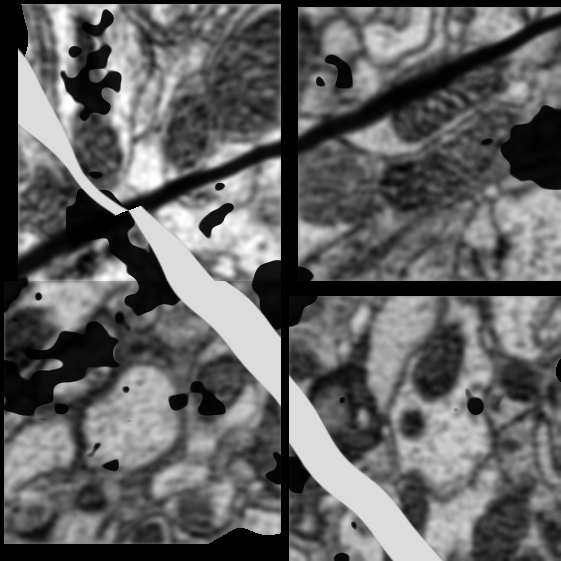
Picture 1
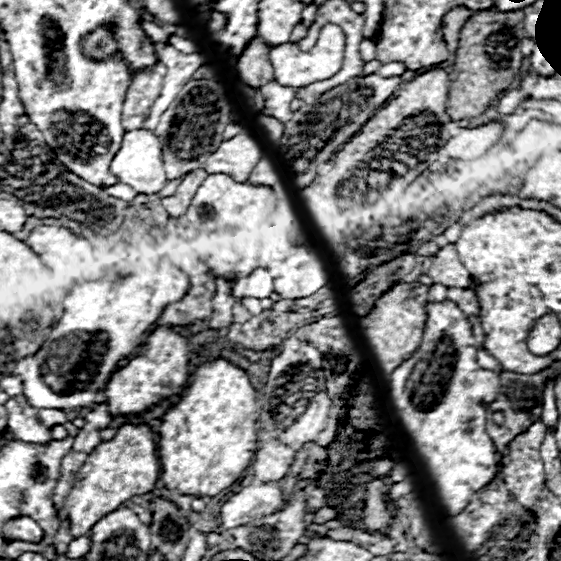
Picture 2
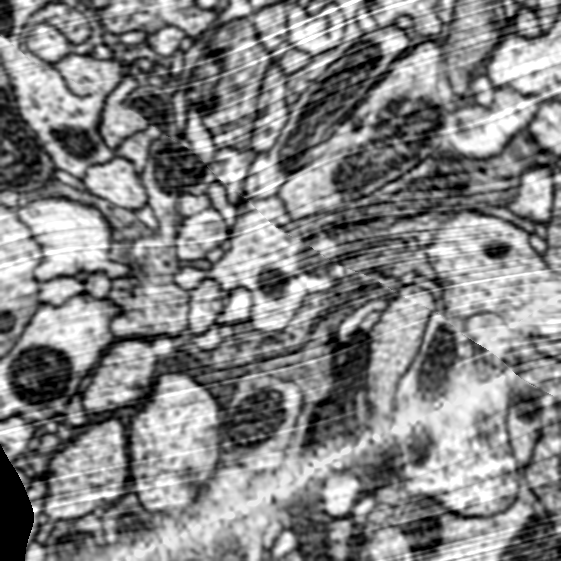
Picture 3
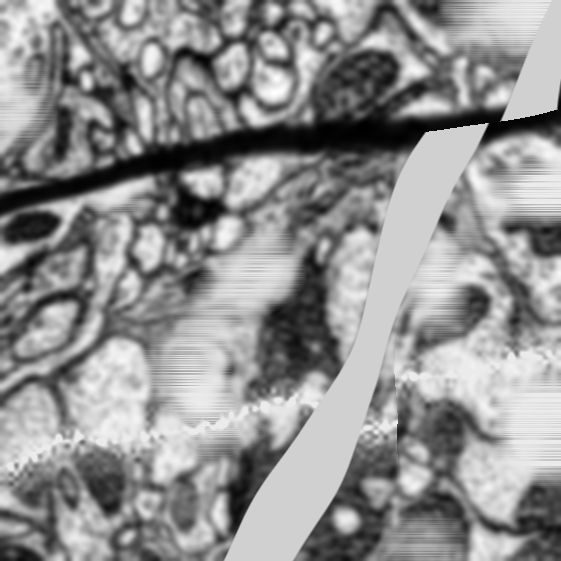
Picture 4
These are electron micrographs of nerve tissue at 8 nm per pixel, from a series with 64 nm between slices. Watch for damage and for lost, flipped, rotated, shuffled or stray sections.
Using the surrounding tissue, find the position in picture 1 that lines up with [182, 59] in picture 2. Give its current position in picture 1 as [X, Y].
[170, 63]

